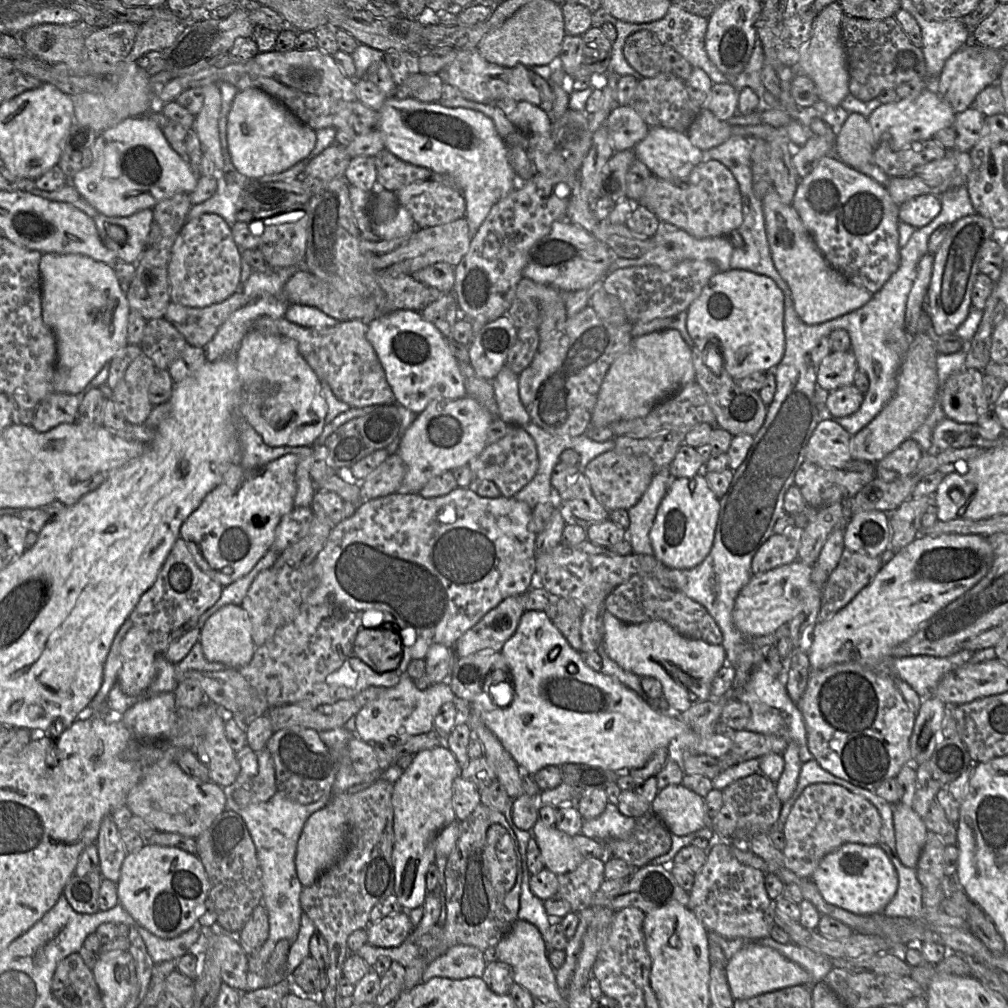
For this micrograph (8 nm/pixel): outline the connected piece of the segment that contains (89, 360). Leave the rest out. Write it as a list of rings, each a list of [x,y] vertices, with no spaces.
[[[44,253],[39,268],[42,319],[53,330],[57,343],[53,389],[60,393],[79,394],[102,367],[110,363],[114,355],[128,345],[127,326],[130,307],[113,265],[82,254]]]

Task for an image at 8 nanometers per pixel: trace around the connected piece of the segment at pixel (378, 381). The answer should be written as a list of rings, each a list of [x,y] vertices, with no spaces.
[[[263,316],[249,331],[278,335],[297,342],[298,350],[320,381],[327,383],[334,395],[351,408],[395,404],[395,395],[387,382],[383,366],[366,337],[368,325],[359,319],[338,321],[326,328],[305,328],[285,318]]]

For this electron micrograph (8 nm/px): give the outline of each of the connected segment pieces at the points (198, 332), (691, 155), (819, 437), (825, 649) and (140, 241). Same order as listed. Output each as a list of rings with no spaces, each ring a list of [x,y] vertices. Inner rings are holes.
[[[236,292],[226,300],[204,308],[171,302],[163,317],[177,329],[188,345],[203,348],[229,316],[248,302],[249,298],[243,292]]]
[[[660,126],[650,127],[647,136],[633,149],[636,157],[650,169],[652,174],[663,179],[684,177],[692,168],[705,160],[705,153],[691,142],[687,133]]]
[[[824,418],[808,442],[806,459],[824,468],[844,469],[852,460],[851,437],[833,418]]]
[[[947,533],[938,536],[932,536],[932,535],[917,536],[917,538],[914,539],[910,544],[908,544],[901,550],[897,551],[894,557],[889,562],[887,562],[882,566],[882,568],[876,574],[873,581],[866,587],[864,587],[846,606],[840,609],[834,616],[832,616],[830,619],[826,621],[817,622],[814,625],[810,625],[804,630],[801,637],[801,648],[803,650],[808,650],[808,657],[811,669],[812,670],[824,669],[833,664],[856,662],[875,672],[888,674],[894,679],[898,690],[900,691],[900,693],[902,694],[903,698],[908,703],[912,711],[918,713],[923,698],[921,698],[918,695],[918,693],[908,683],[896,677],[896,675],[893,673],[892,661],[894,658],[891,655],[892,651],[897,645],[901,644],[902,642],[910,638],[912,635],[914,635],[924,622],[926,622],[942,608],[947,606],[949,603],[951,603],[952,601],[963,595],[965,592],[967,592],[974,585],[976,585],[988,573],[992,565],[992,562],[993,562],[993,551],[985,536],[978,534],[966,535],[957,533]]]
[[[144,209],[130,216],[107,216],[98,213],[93,219],[102,242],[116,254],[118,261],[136,265],[147,248],[153,209]],[[110,224],[120,225],[126,230],[127,239],[124,243],[117,243],[108,237],[107,227]]]

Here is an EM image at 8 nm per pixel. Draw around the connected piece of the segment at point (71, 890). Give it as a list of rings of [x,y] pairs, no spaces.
[[[100,871],[84,876],[73,875],[67,882],[63,894],[74,911],[81,914],[95,914],[99,909],[99,890],[103,877]]]

